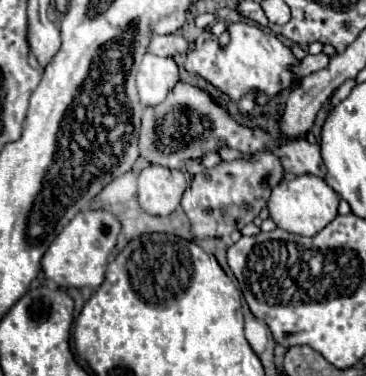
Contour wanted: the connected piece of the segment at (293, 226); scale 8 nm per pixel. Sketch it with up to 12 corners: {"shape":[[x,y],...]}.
{"shape":[[322,178],[282,180],[268,210],[278,228],[314,236],[338,216]]}

